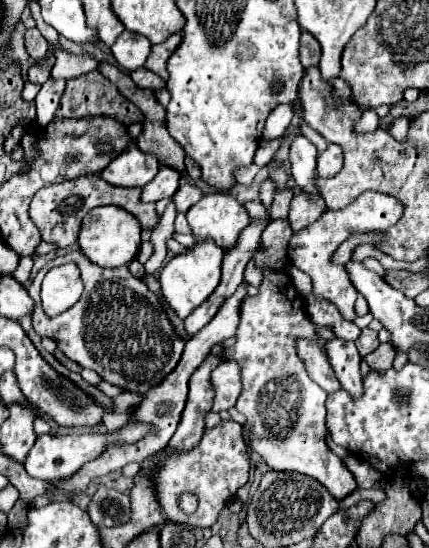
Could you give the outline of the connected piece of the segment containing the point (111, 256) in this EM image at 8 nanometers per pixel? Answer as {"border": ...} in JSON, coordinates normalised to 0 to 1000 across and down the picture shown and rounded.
{"border":[[[221,378],[212,381],[193,403],[189,403],[189,422],[179,432],[179,447],[189,462],[221,484],[231,487],[287,487],[305,480],[324,458],[329,436],[324,436],[329,414],[319,411],[315,396],[305,389],[291,389],[282,378]]]}

